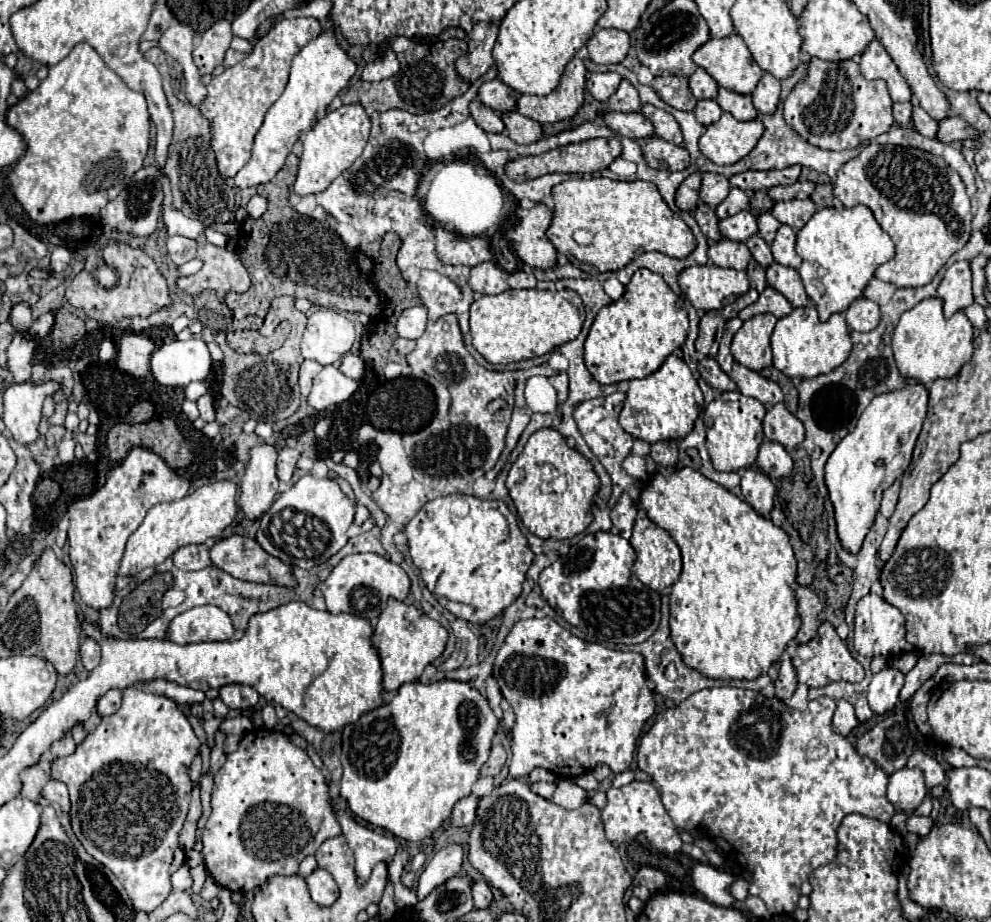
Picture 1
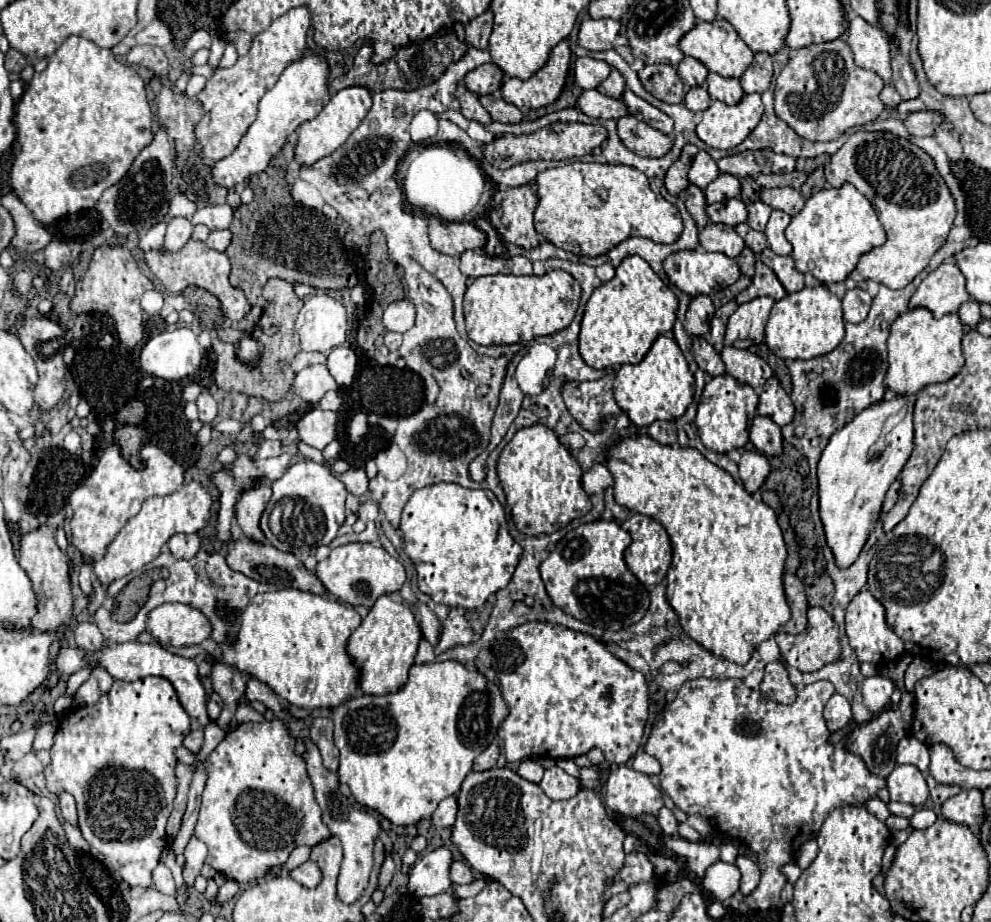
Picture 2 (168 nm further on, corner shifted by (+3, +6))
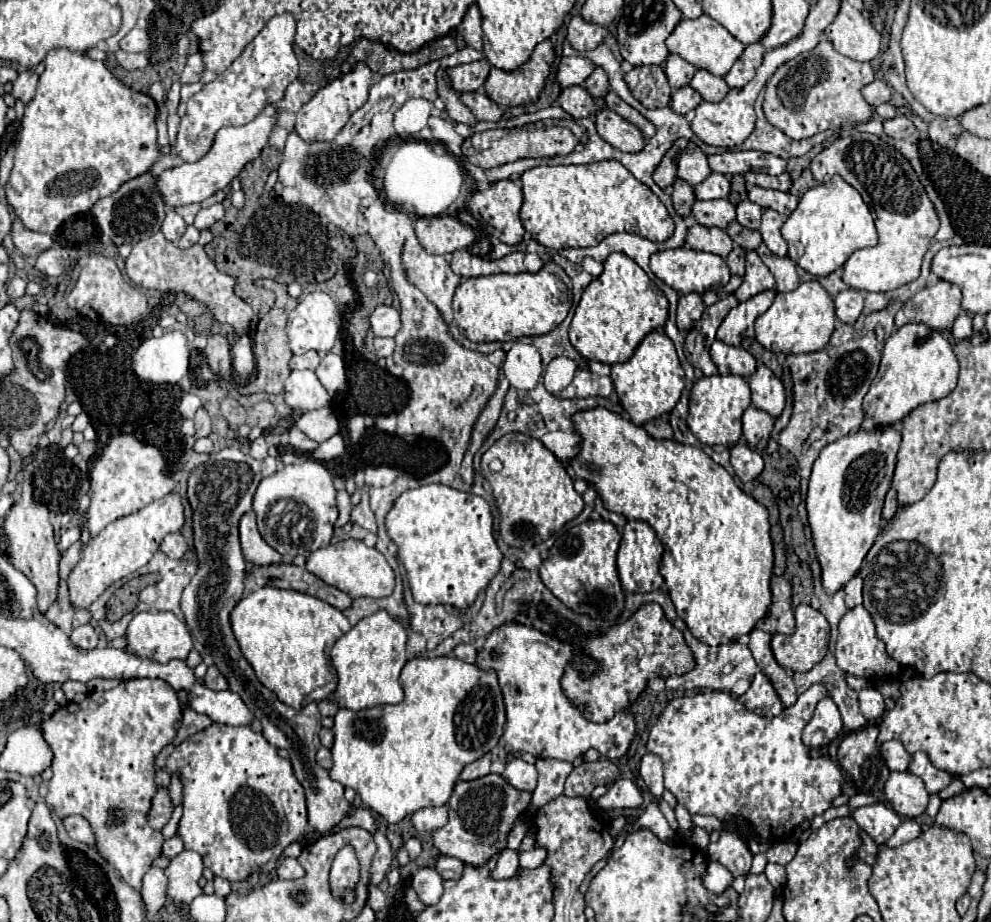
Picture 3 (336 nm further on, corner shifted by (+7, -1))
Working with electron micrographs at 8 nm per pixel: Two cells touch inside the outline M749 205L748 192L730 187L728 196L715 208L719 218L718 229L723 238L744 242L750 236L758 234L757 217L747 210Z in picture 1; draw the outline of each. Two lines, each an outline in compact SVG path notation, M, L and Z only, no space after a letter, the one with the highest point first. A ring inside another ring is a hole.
M730 187L730 193L716 206L715 211L719 219L724 219L728 216L734 216L734 214L738 214L742 210L747 210L749 205L748 192L741 188Z
M742 210L734 216L719 219L718 229L723 238L744 242L750 236L758 234L757 217L753 216L749 210Z

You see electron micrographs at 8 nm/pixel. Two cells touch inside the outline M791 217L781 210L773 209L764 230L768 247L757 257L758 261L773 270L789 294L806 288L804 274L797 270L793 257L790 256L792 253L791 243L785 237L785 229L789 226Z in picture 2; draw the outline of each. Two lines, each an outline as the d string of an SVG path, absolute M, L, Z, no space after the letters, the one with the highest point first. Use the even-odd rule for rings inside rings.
M773 209L764 230L768 248L771 248L779 256L790 256L792 253L791 243L785 237L785 229L789 226L791 217L781 210Z
M767 247L757 257L757 260L773 270L787 293L793 294L793 292L799 292L799 290L806 288L804 274L797 270L793 257L779 256L779 254L775 254L771 248Z

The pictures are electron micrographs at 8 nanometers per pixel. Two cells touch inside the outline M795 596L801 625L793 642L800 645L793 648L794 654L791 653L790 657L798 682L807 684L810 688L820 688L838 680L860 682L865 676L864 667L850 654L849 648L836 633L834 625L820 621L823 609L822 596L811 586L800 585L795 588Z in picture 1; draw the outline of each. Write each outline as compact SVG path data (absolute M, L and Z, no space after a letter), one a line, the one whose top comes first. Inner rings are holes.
M800 585L795 588L795 596L801 625L793 642L806 644L816 636L818 627L820 627L820 615L823 609L822 596L811 586Z
M821 621L817 634L806 644L800 644L793 648L790 654L792 665L797 674L799 683L807 684L810 688L820 688L834 681L844 680L847 682L860 682L864 676L864 667L853 658L845 642L836 633L833 624Z

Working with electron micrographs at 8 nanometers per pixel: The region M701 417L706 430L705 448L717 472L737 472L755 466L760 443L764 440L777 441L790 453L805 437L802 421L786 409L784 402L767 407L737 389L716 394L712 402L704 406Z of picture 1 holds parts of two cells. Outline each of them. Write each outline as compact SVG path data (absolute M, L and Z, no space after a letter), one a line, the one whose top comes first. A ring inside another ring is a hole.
M737 389L716 394L701 413L706 430L705 448L717 472L737 472L755 466L760 443L765 440L763 418L767 412L760 400L744 396Z
M784 402L767 407L762 426L765 440L779 442L789 453L800 446L805 437L802 421L786 409Z

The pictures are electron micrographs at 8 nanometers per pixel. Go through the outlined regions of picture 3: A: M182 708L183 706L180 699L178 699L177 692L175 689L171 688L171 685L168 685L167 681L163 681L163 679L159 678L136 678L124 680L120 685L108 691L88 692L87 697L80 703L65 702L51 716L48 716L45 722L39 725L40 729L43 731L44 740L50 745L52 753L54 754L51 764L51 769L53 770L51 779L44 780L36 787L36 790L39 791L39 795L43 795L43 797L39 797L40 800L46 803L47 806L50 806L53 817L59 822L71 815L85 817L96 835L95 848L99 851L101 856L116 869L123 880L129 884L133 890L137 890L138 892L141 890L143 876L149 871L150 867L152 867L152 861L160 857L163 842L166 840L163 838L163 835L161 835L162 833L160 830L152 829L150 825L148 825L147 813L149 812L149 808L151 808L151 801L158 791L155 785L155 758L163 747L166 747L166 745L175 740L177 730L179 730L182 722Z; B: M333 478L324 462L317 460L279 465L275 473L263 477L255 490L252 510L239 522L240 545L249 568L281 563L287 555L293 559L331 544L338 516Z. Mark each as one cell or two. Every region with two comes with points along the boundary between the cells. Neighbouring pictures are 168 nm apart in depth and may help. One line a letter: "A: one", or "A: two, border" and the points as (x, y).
A: one
B: two, border (252, 509), (260, 536), (284, 557)

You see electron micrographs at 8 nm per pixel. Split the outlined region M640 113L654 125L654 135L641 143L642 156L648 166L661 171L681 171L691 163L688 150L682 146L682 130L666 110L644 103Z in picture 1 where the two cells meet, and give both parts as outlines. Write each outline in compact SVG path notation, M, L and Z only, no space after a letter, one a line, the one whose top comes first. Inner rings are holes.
M644 103L641 106L640 113L654 125L655 136L668 140L672 144L682 145L682 130L676 119L666 110L661 110L652 104Z
M652 135L641 142L641 151L648 166L661 171L681 171L691 163L688 150Z

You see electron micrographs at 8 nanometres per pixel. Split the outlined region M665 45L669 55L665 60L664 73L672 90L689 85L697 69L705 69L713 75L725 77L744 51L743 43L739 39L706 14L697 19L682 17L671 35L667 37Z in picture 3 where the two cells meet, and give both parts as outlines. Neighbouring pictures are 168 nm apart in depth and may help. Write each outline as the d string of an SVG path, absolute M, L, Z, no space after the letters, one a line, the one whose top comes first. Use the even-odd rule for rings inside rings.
M702 14L697 19L687 19L682 17L671 35L665 41L669 53L679 55L681 59L687 61L697 69L705 69L713 75L725 77L727 72L735 61L741 57L744 51L744 46L739 39L731 35L723 25L718 21L709 17L709 15Z
M672 53L667 55L667 60L665 60L664 64L664 73L672 90L689 85L695 71L697 71L697 68L681 59L679 55Z

